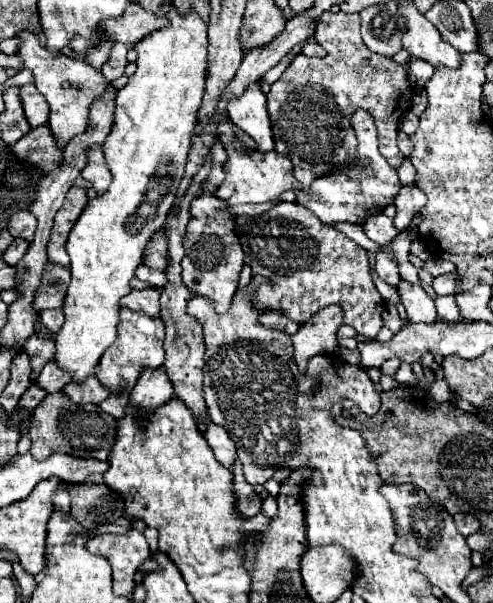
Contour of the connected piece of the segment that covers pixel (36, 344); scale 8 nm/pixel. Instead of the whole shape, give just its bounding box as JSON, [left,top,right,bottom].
[25,334,55,382]

